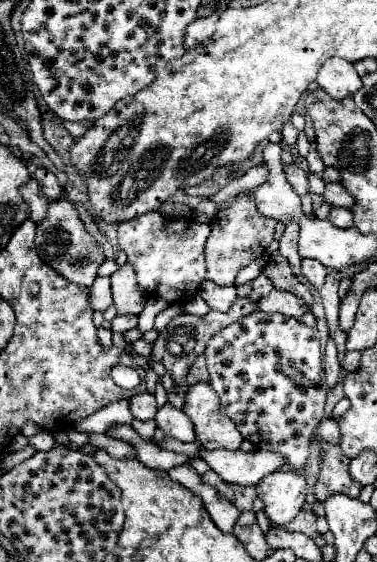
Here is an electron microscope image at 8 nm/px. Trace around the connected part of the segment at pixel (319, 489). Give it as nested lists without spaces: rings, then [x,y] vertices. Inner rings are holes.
[[[325,443],[325,453],[321,461],[319,481],[315,485],[315,497],[323,503],[331,493],[345,493],[349,497],[359,497],[361,485],[349,475],[349,459],[343,455],[341,447]]]

